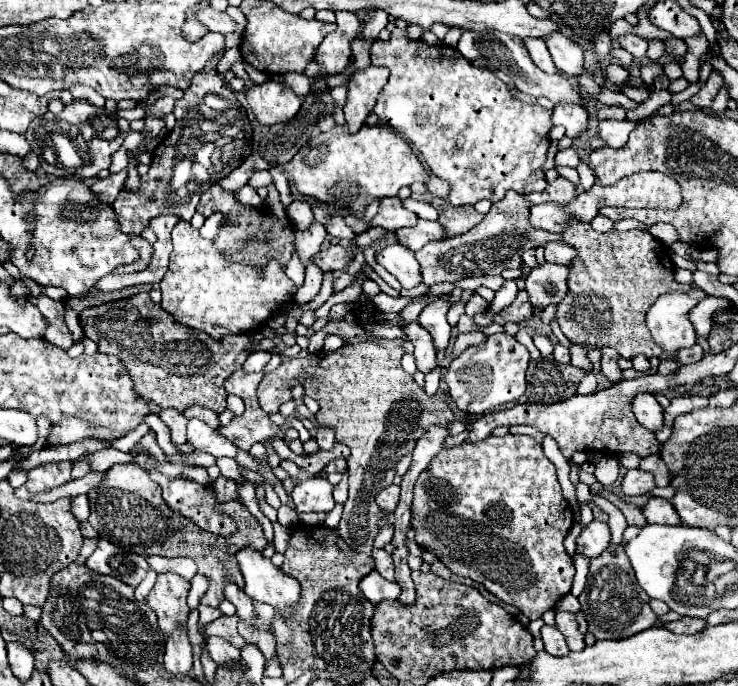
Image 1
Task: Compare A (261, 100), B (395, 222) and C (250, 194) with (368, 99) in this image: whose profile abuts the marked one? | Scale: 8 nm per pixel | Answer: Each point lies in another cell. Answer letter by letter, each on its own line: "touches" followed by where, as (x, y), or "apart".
A: apart
B: apart
C: apart

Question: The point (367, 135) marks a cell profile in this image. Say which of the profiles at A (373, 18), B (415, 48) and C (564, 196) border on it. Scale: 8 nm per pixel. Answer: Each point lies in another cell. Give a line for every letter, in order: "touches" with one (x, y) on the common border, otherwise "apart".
A: apart
B: touches (411, 148)
C: apart

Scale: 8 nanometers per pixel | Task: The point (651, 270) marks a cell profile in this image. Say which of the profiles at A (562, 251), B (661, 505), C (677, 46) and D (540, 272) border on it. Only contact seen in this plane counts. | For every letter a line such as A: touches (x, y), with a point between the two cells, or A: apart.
A: touches (574, 249)
B: apart
C: apart
D: touches (567, 286)

